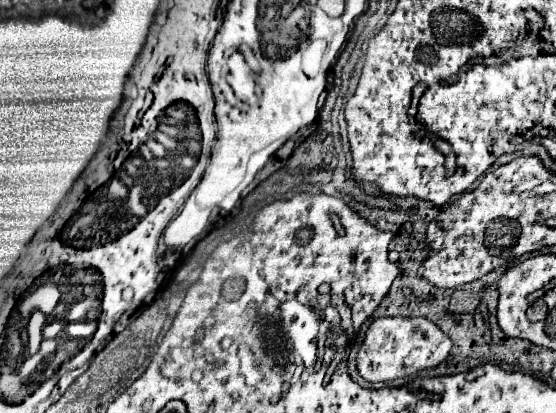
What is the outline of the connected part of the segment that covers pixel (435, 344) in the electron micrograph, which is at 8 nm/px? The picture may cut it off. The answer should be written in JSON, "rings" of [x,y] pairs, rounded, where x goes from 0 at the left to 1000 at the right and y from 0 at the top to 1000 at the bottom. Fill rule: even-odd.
{"rings":[[[676,770],[655,814],[644,847],[640,891],[662,925],[694,925],[723,915],[723,886],[741,896],[766,896],[788,886],[806,867],[813,823],[770,770]]]}

